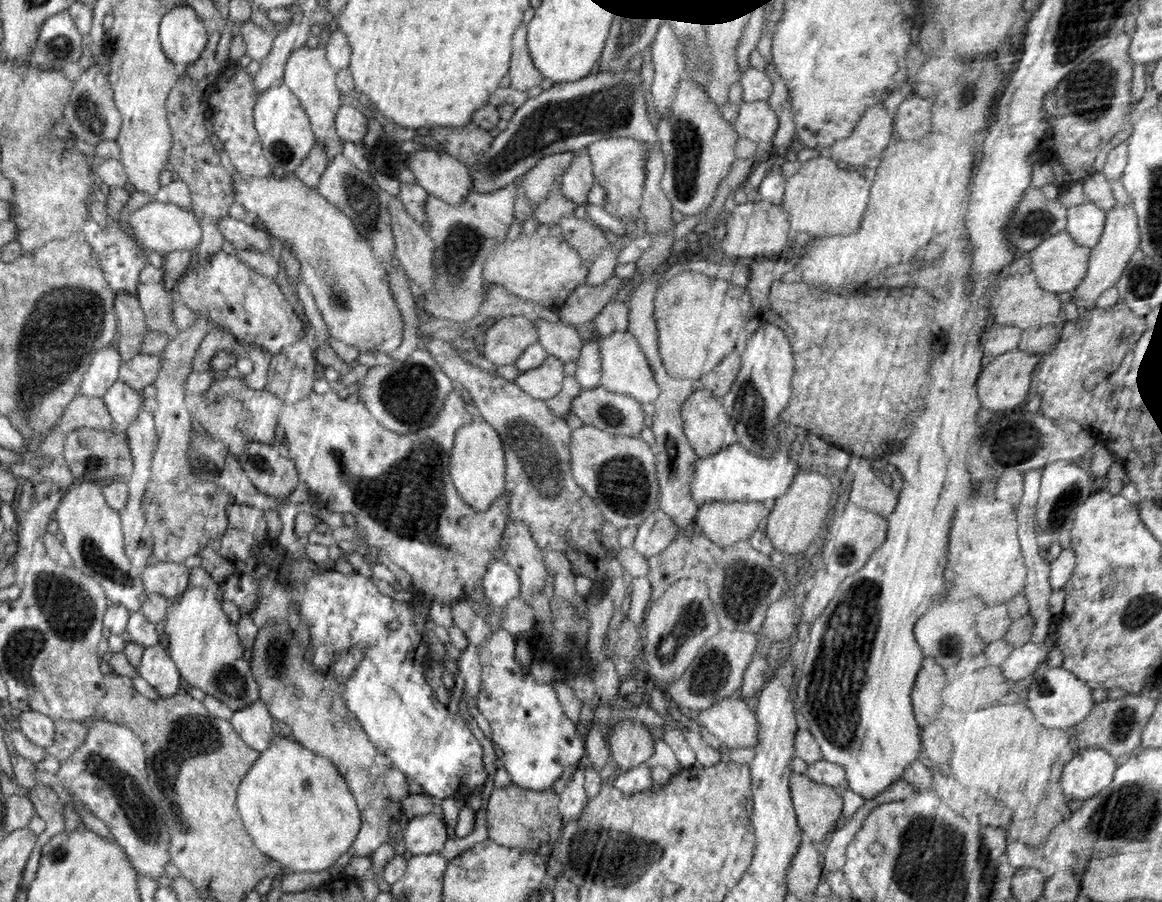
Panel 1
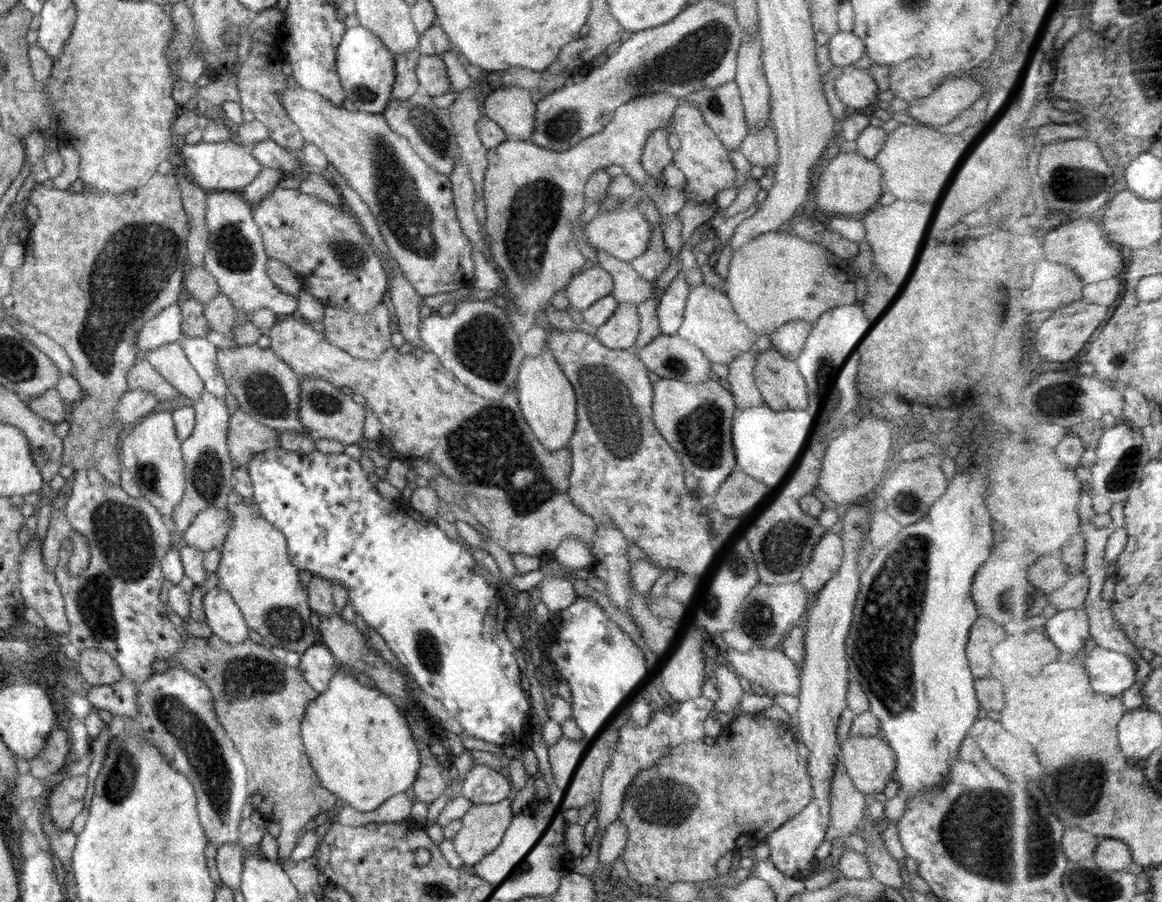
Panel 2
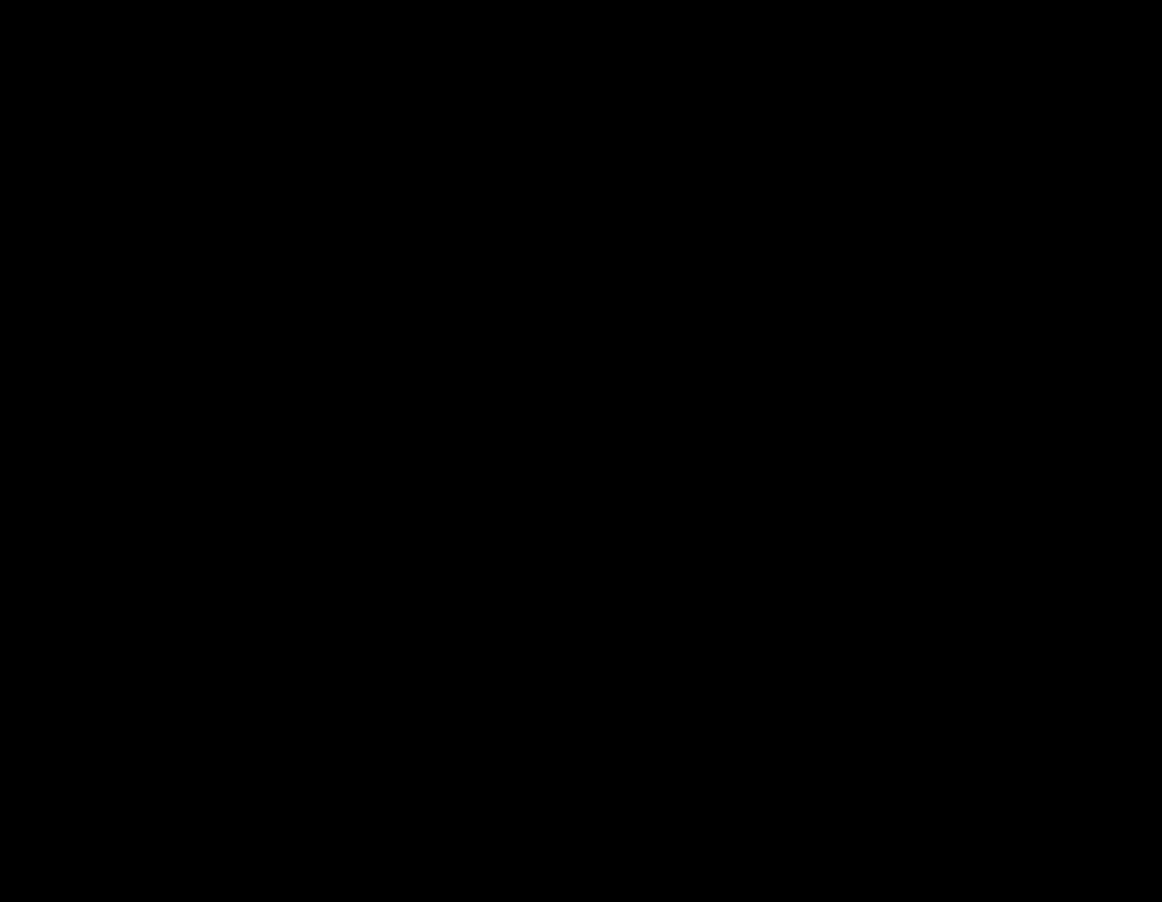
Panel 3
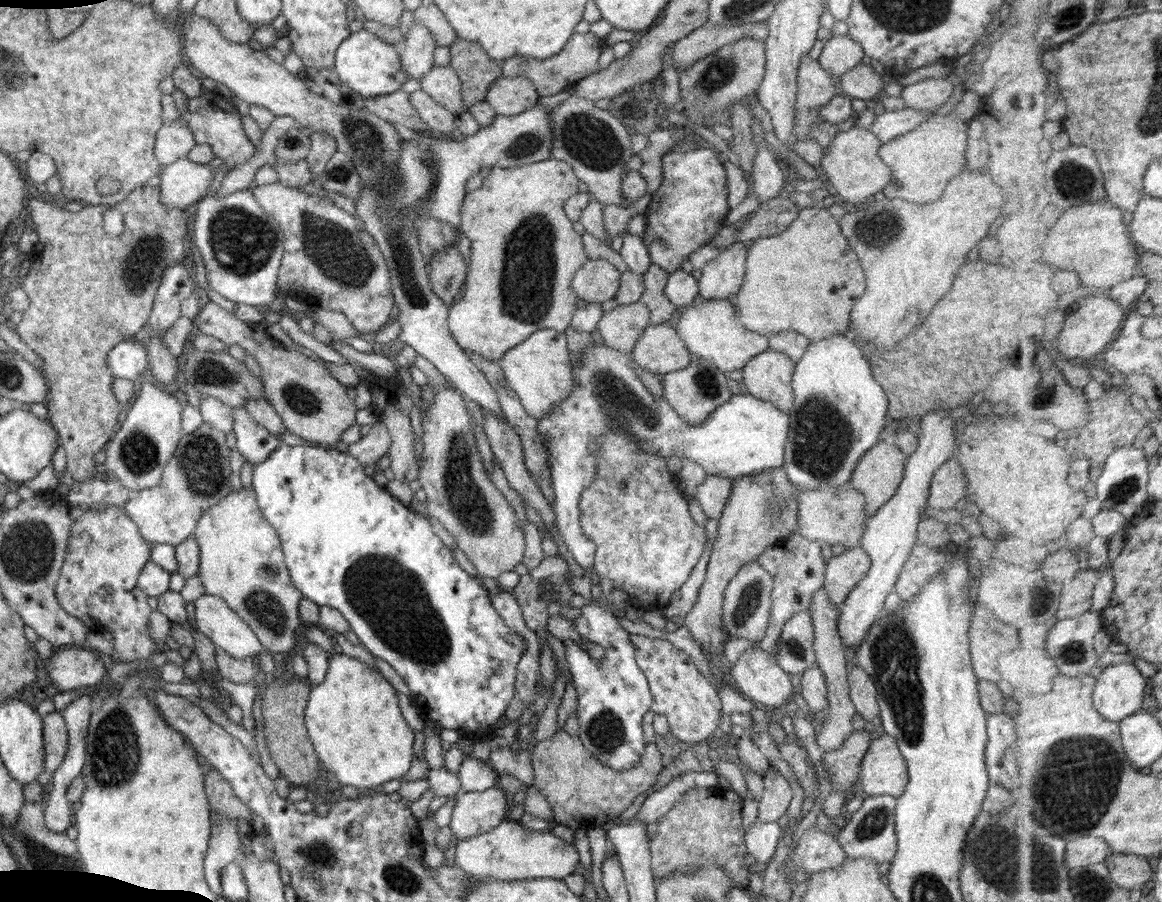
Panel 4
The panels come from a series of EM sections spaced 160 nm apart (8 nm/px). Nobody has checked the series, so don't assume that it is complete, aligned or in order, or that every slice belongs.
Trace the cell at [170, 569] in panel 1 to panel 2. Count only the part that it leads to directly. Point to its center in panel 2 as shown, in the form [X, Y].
[208, 531]

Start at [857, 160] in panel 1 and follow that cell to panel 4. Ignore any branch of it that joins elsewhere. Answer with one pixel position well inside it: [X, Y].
[927, 96]

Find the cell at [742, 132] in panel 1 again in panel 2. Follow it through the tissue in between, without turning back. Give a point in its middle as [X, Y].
[856, 88]

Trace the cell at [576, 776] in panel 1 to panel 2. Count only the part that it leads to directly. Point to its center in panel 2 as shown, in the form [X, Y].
[639, 748]

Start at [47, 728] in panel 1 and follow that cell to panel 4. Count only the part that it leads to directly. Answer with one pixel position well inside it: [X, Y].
[72, 669]

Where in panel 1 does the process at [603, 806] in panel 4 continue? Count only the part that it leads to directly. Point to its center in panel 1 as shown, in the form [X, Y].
[518, 818]

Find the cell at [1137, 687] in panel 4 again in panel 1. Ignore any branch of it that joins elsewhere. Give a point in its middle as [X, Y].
[1062, 700]

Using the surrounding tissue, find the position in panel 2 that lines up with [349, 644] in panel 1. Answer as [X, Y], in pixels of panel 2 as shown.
[414, 590]

